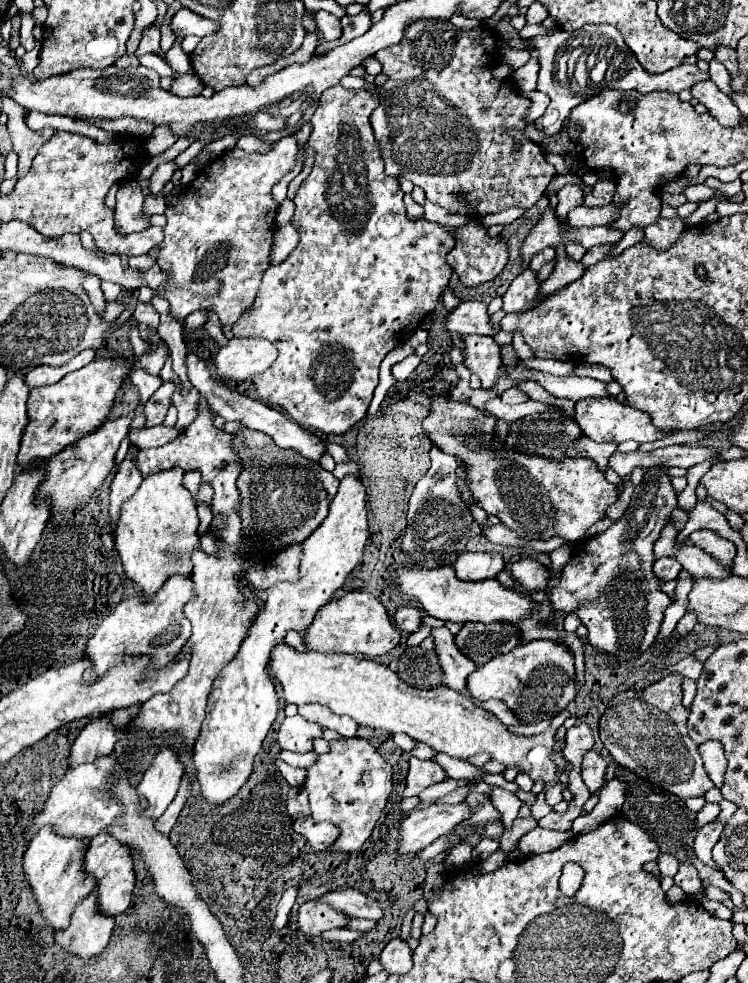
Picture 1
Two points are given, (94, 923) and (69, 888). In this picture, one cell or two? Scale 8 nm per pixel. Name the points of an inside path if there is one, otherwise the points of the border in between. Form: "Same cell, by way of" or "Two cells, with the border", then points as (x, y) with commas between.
Two cells, with the border (54, 933), (59, 933), (68, 928), (76, 905), (79, 905), (80, 901), (84, 900), (84, 897), (89, 896), (94, 891)

